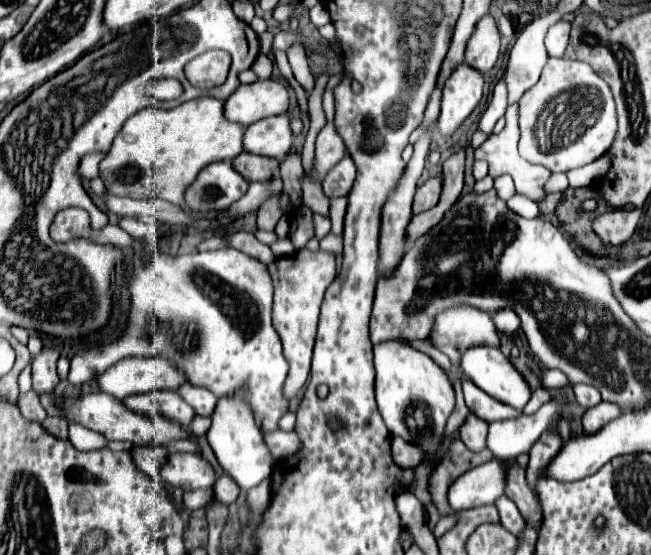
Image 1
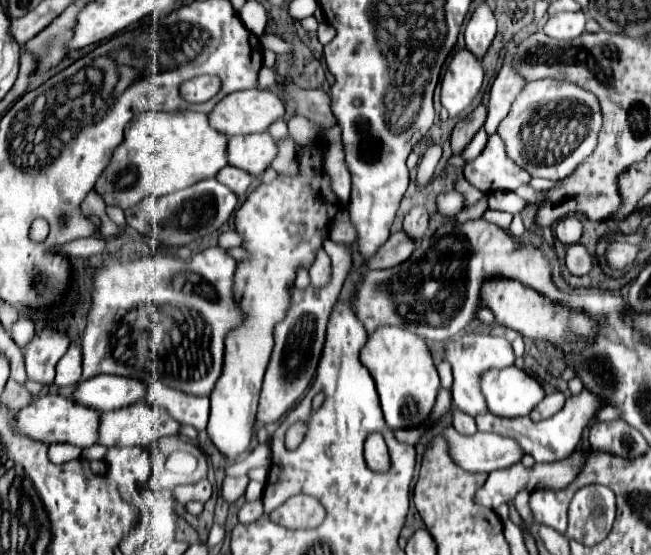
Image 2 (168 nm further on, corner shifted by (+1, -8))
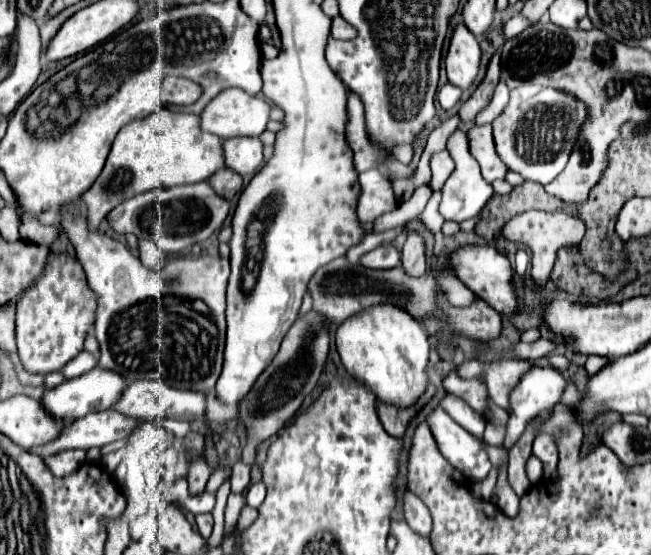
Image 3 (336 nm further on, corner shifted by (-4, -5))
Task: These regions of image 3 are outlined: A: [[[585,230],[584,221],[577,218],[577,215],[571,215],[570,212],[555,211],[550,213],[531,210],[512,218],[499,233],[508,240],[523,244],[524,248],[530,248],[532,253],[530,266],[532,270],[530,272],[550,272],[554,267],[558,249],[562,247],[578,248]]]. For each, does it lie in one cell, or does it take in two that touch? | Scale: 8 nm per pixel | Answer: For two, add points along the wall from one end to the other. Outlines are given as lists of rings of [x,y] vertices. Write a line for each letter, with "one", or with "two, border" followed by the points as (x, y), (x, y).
A: one

